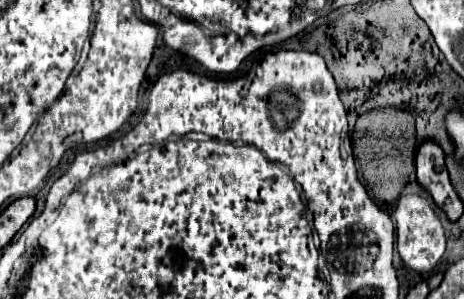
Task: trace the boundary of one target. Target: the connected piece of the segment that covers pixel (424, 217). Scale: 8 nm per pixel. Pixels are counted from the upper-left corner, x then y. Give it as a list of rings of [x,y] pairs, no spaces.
[[[402,193],[394,207],[394,221],[396,221],[396,235],[398,235],[396,243],[402,261],[418,273],[432,271],[440,261],[440,257],[444,255],[446,235],[444,235],[442,221],[436,215],[430,199],[422,197],[420,193]]]

